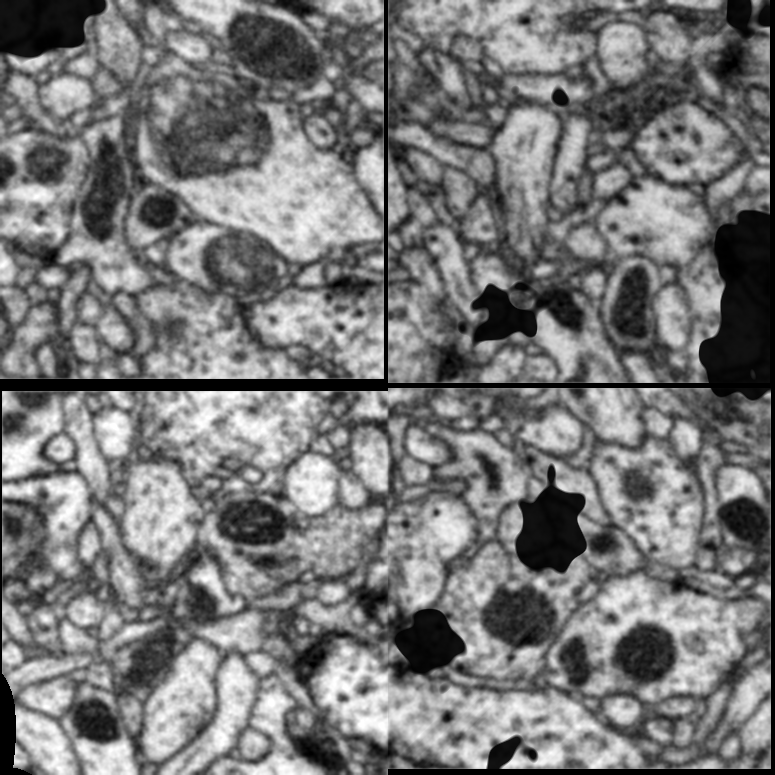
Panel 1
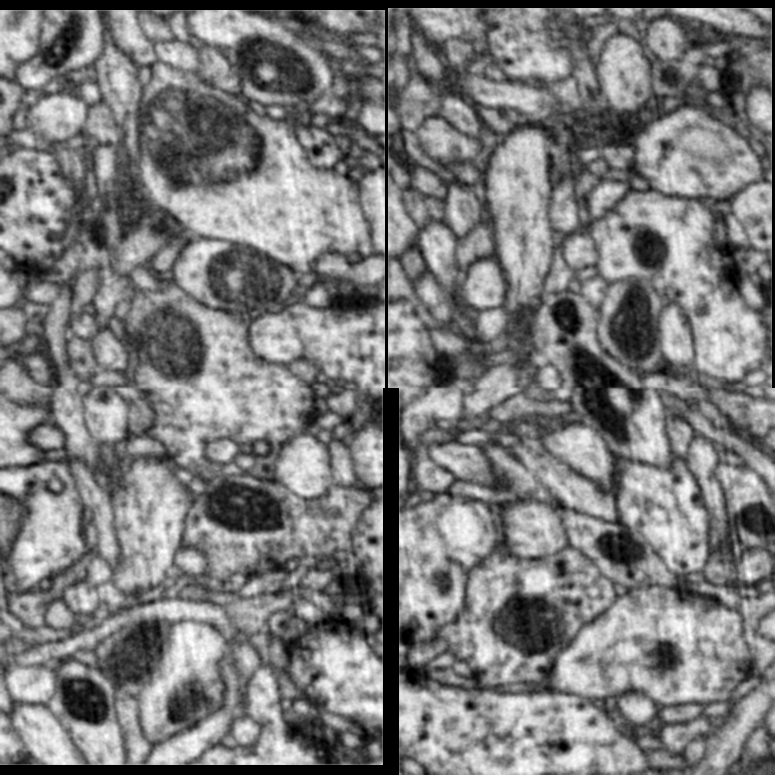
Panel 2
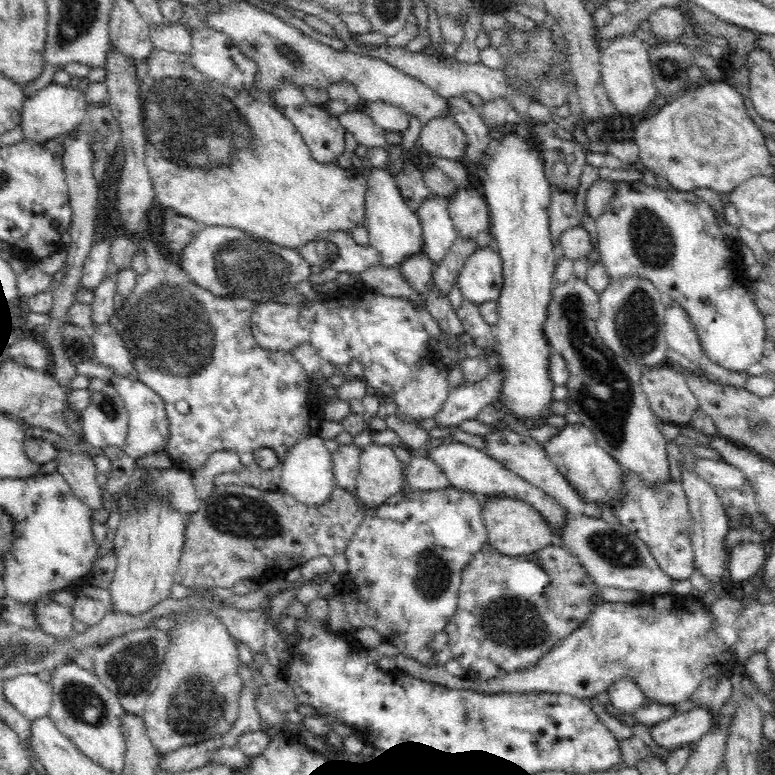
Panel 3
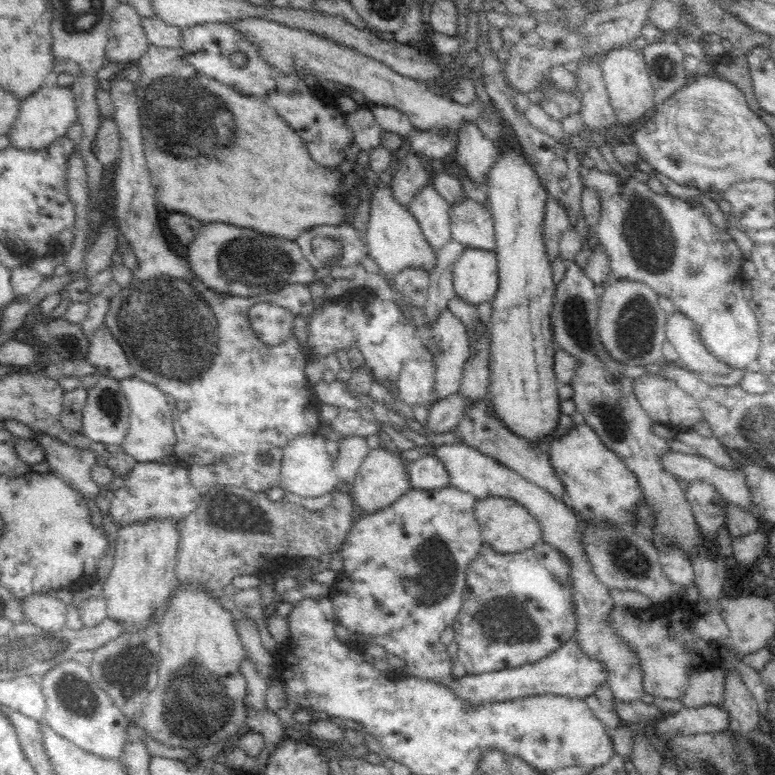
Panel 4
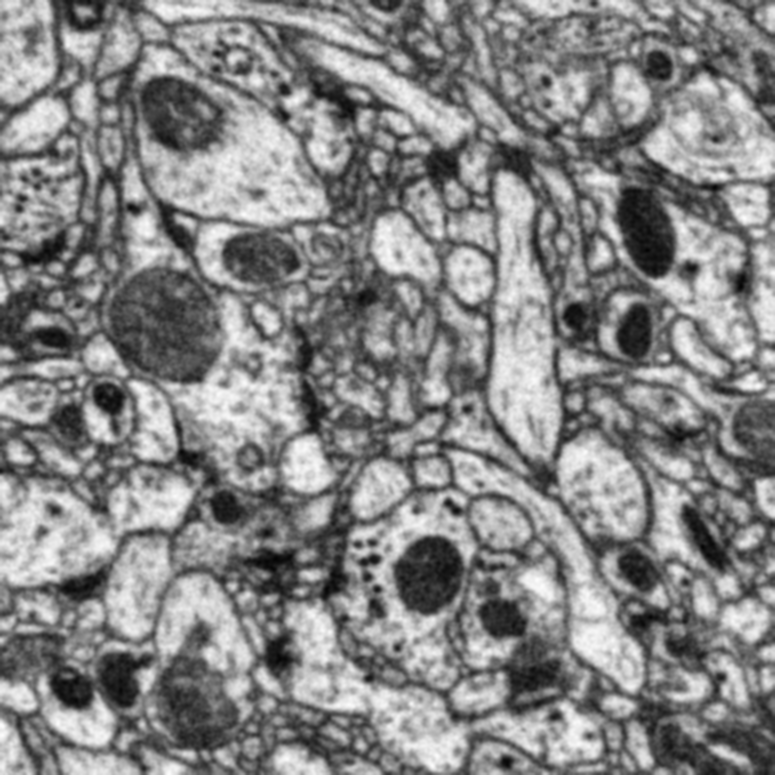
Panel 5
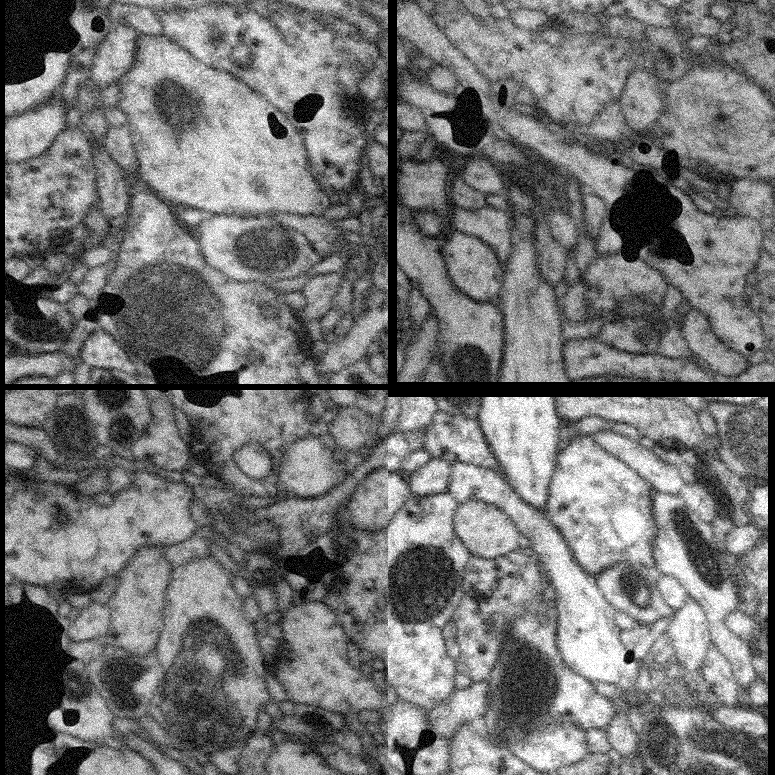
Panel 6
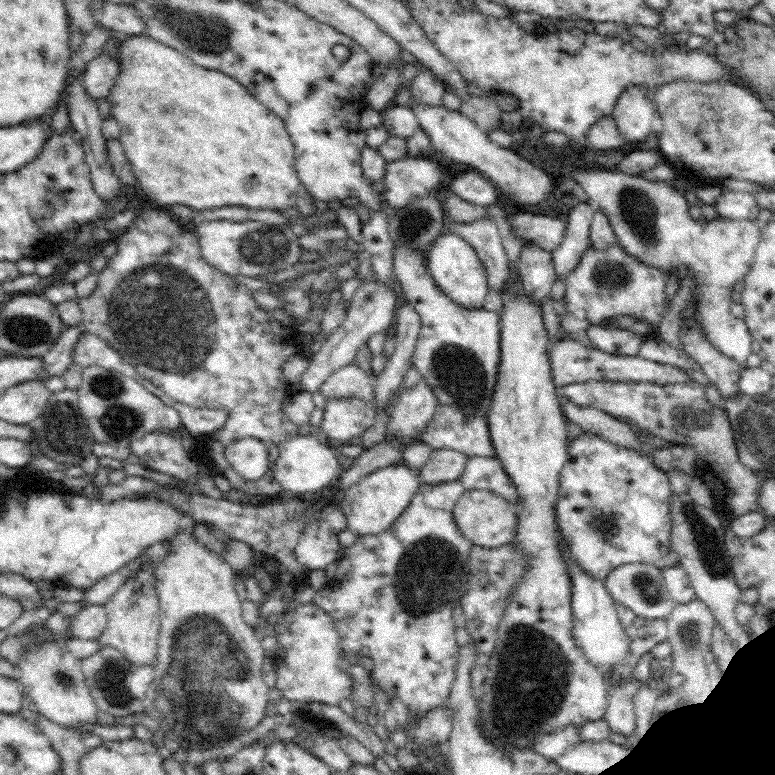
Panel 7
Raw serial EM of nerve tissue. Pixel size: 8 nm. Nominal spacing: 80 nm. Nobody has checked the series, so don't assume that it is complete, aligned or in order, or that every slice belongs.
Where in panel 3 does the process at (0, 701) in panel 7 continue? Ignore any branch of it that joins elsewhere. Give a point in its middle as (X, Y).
(33, 697)

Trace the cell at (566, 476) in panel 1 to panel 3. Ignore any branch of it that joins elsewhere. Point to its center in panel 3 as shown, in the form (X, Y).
(519, 454)

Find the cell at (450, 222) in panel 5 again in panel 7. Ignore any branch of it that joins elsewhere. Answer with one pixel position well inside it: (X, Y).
(483, 235)

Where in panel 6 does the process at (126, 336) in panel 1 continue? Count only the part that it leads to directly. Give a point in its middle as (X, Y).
(100, 350)

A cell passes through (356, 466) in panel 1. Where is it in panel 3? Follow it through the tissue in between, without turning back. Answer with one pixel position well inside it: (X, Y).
(380, 475)

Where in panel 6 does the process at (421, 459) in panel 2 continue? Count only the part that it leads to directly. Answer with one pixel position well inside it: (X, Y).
(433, 480)

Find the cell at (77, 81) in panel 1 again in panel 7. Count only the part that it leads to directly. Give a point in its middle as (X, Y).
(6, 149)

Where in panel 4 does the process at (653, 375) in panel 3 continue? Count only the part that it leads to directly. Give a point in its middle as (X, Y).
(666, 403)

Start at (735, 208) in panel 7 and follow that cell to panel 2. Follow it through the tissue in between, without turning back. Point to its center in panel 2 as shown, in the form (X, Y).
(756, 206)

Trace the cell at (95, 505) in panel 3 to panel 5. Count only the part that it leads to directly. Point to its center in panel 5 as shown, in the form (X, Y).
(69, 464)

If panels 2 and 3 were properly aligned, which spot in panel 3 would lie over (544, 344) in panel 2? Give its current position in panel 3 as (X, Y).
(547, 337)

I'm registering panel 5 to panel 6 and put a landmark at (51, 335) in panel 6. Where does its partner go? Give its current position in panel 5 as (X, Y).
(46, 339)

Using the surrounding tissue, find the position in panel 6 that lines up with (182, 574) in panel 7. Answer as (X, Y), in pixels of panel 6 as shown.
(186, 576)

